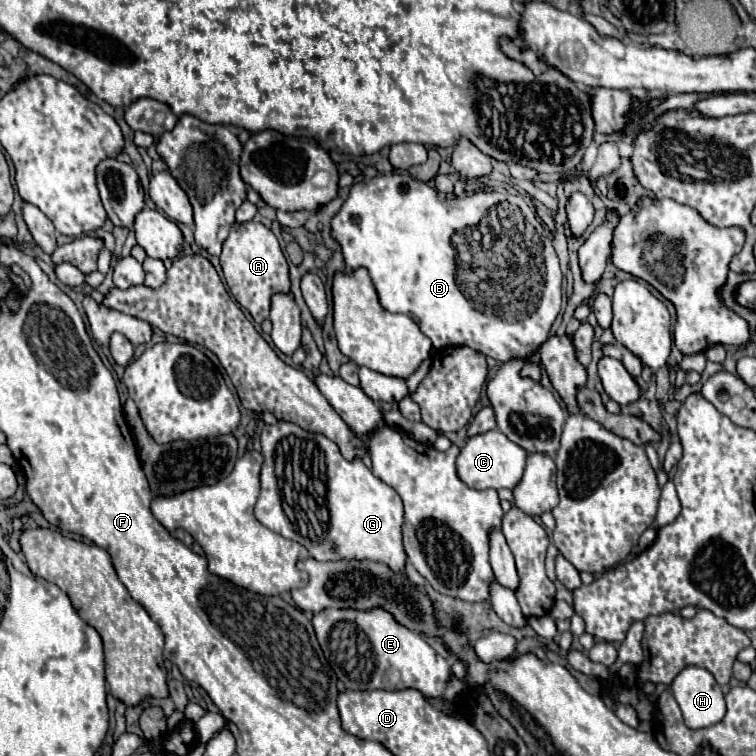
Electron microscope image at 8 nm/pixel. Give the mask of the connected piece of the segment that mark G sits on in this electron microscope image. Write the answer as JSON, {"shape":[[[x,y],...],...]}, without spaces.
{"shape":[[[277,422],[273,426],[265,426],[261,432],[261,452],[263,452],[263,468],[261,468],[261,496],[255,506],[255,516],[261,524],[271,528],[273,532],[299,542],[309,550],[319,562],[327,560],[373,560],[387,564],[393,572],[405,574],[407,554],[403,548],[403,502],[399,494],[377,480],[373,472],[361,462],[347,462],[337,444],[329,438],[305,432],[297,424]]]}

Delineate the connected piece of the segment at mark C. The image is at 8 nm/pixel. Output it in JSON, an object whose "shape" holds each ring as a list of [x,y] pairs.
{"shape":[[[489,430],[485,434],[467,438],[465,446],[457,456],[457,476],[475,490],[487,490],[487,488],[513,490],[523,476],[525,458],[527,458],[527,452],[515,442],[511,442],[501,430]]]}

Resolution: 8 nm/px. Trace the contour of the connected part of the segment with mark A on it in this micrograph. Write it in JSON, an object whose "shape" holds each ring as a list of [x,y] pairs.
{"shape":[[[245,222],[235,224],[229,232],[229,240],[223,244],[221,252],[221,268],[225,282],[235,296],[235,300],[251,312],[253,320],[261,324],[265,318],[269,318],[271,310],[271,296],[273,294],[289,294],[291,292],[291,280],[289,280],[289,266],[283,256],[283,250],[279,246],[279,240],[275,234],[265,228],[259,222]]]}

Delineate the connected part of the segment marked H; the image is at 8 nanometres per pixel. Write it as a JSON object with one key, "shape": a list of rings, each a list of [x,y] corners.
{"shape":[[[689,666],[671,684],[671,692],[683,712],[685,724],[693,730],[709,728],[725,716],[725,696],[713,674]]]}

